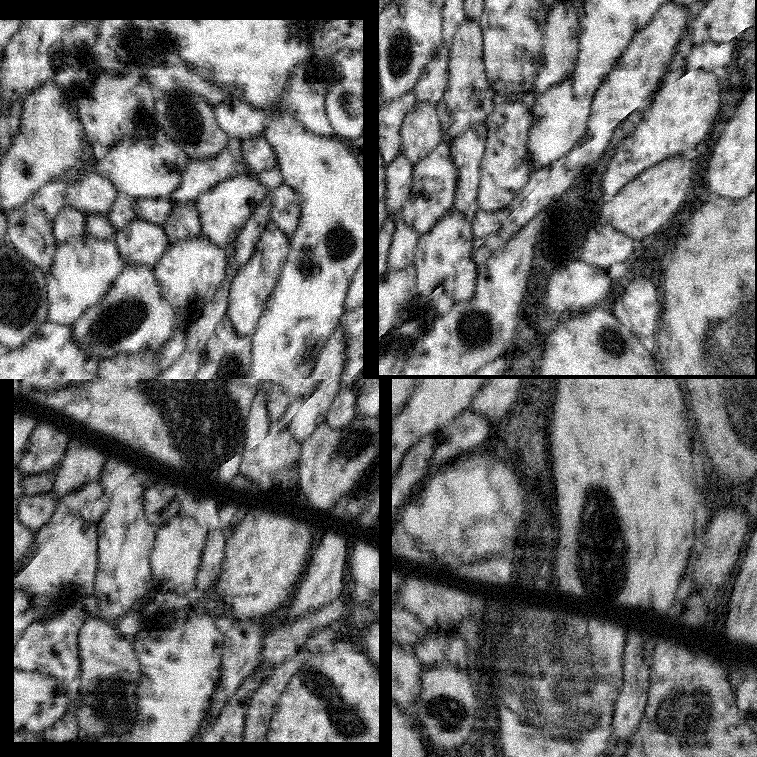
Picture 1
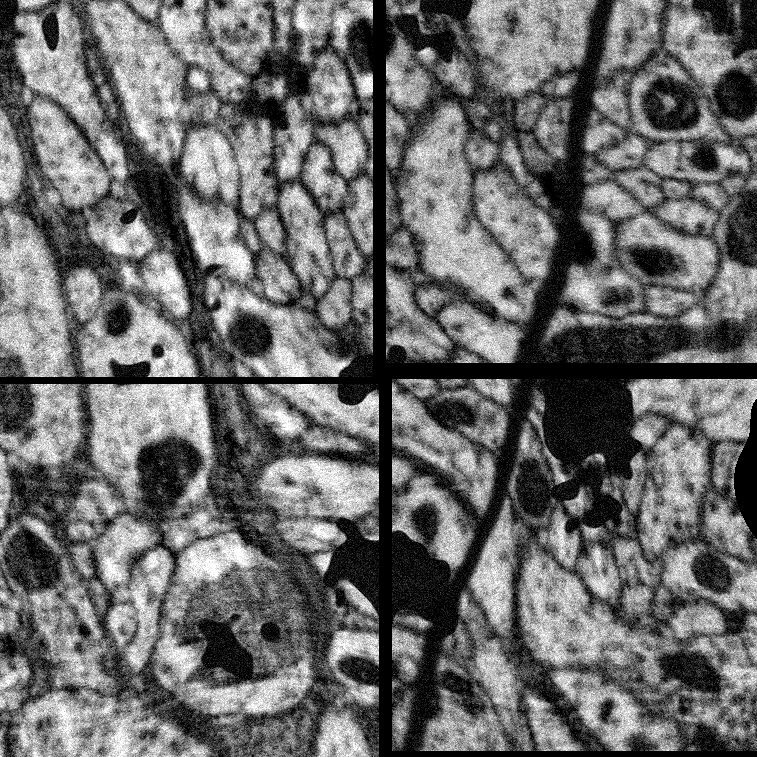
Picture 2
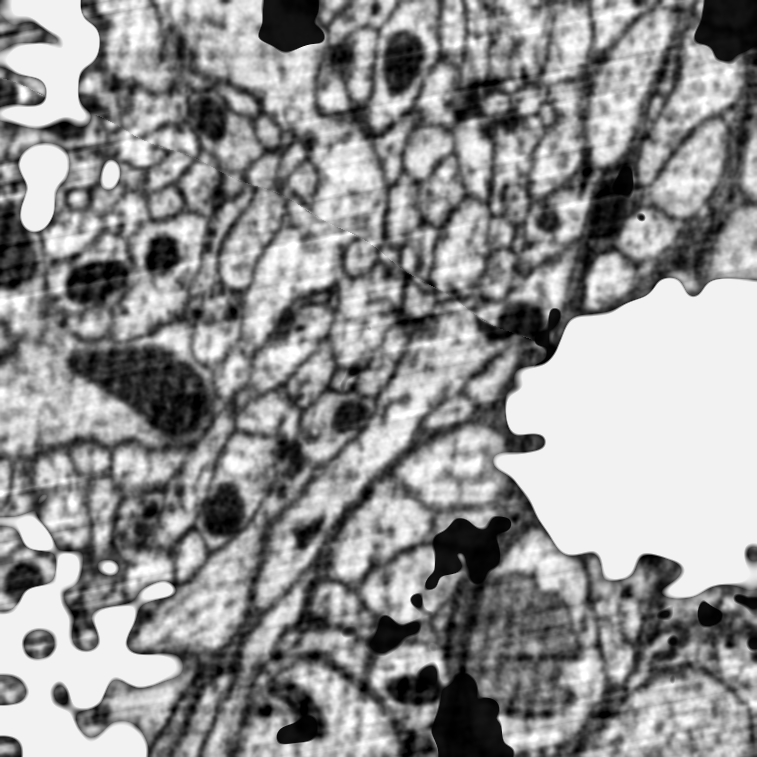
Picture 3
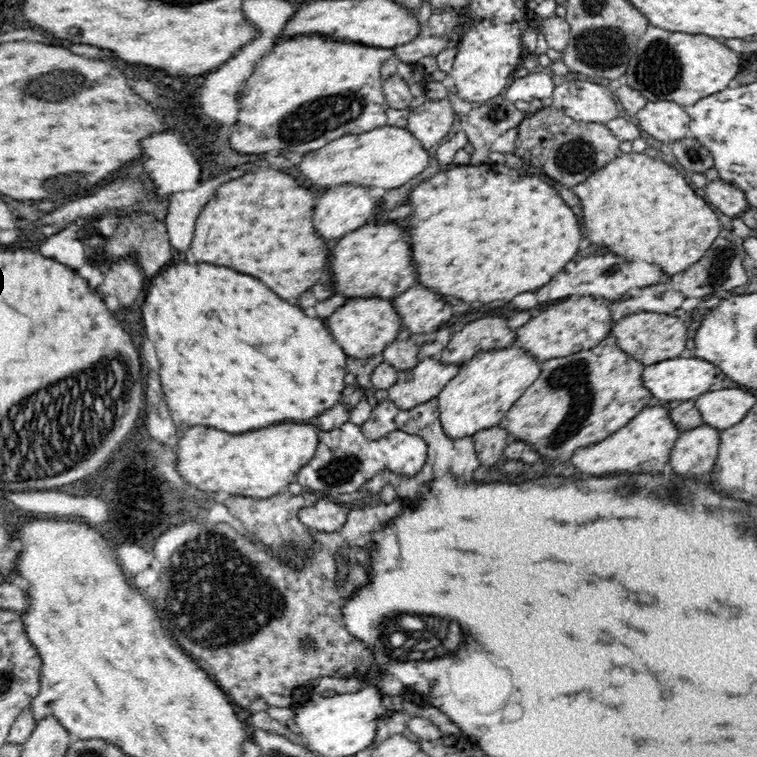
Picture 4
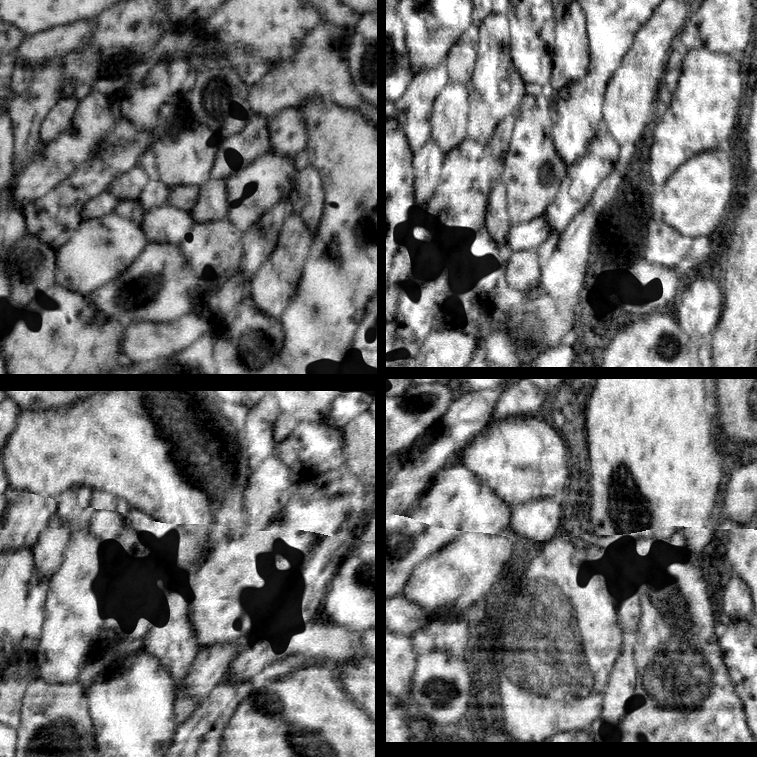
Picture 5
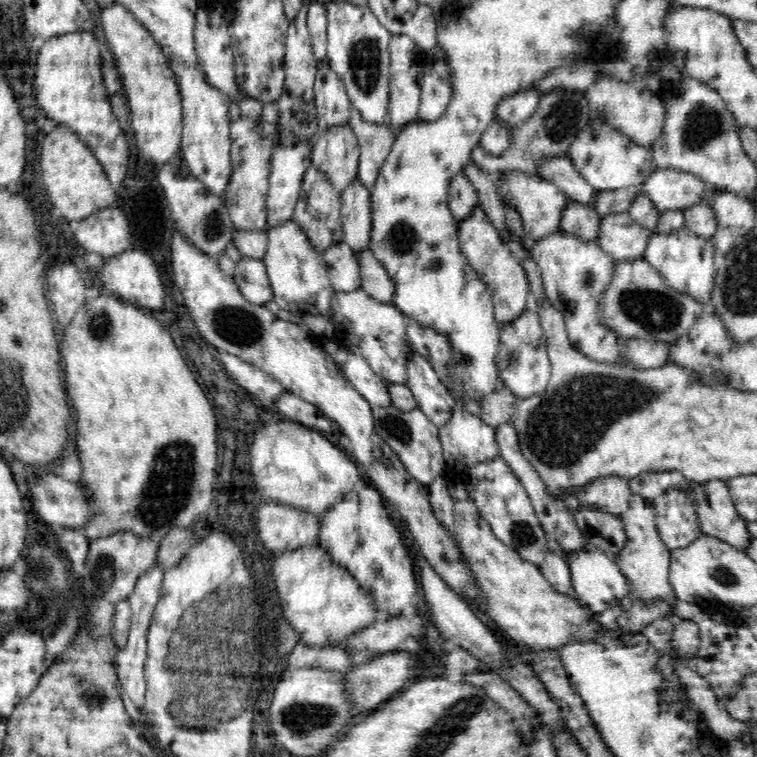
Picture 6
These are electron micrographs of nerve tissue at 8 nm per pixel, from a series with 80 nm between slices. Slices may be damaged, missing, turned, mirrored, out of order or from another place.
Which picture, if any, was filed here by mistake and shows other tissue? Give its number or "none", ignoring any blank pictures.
4

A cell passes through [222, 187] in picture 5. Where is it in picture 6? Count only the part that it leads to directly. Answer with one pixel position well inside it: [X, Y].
[578, 220]

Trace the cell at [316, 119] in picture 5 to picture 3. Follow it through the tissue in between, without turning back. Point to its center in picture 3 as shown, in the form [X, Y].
[237, 27]

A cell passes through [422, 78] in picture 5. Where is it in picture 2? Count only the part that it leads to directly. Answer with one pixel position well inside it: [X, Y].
[395, 126]

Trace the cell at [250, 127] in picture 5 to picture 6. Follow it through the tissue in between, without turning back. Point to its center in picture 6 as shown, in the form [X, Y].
[558, 169]

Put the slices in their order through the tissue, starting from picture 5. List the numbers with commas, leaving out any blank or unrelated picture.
5, 1, 6, 3, 2

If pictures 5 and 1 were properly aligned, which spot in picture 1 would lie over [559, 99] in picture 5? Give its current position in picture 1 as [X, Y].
[541, 108]

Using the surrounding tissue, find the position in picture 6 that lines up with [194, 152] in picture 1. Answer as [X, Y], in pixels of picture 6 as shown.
[557, 147]

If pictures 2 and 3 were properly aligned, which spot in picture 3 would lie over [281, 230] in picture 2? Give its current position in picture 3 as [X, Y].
[484, 230]

